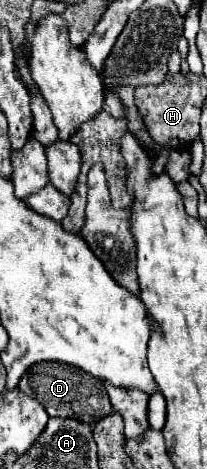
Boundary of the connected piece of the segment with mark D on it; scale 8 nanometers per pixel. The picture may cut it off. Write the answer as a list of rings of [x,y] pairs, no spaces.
[[[37,363],[29,367],[19,381],[19,389],[37,399],[51,417],[75,417],[83,423],[97,423],[113,411],[103,381],[63,363]]]

